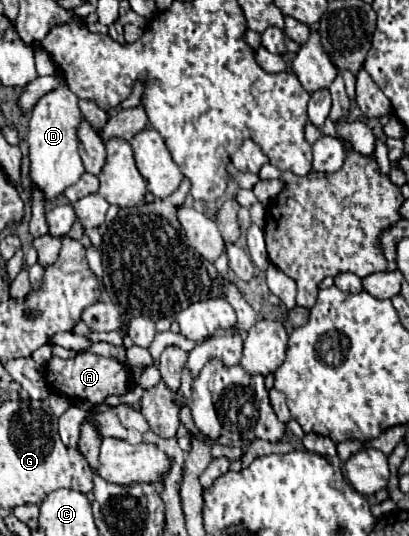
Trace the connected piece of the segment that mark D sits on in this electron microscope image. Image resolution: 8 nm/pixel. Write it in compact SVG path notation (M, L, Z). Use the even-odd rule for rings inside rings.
M62 86L54 92L44 94L30 118L28 146L30 146L30 182L36 190L44 194L44 202L56 200L68 186L72 186L86 170L78 156L76 130L82 120L78 112L78 98L70 92L68 86Z

